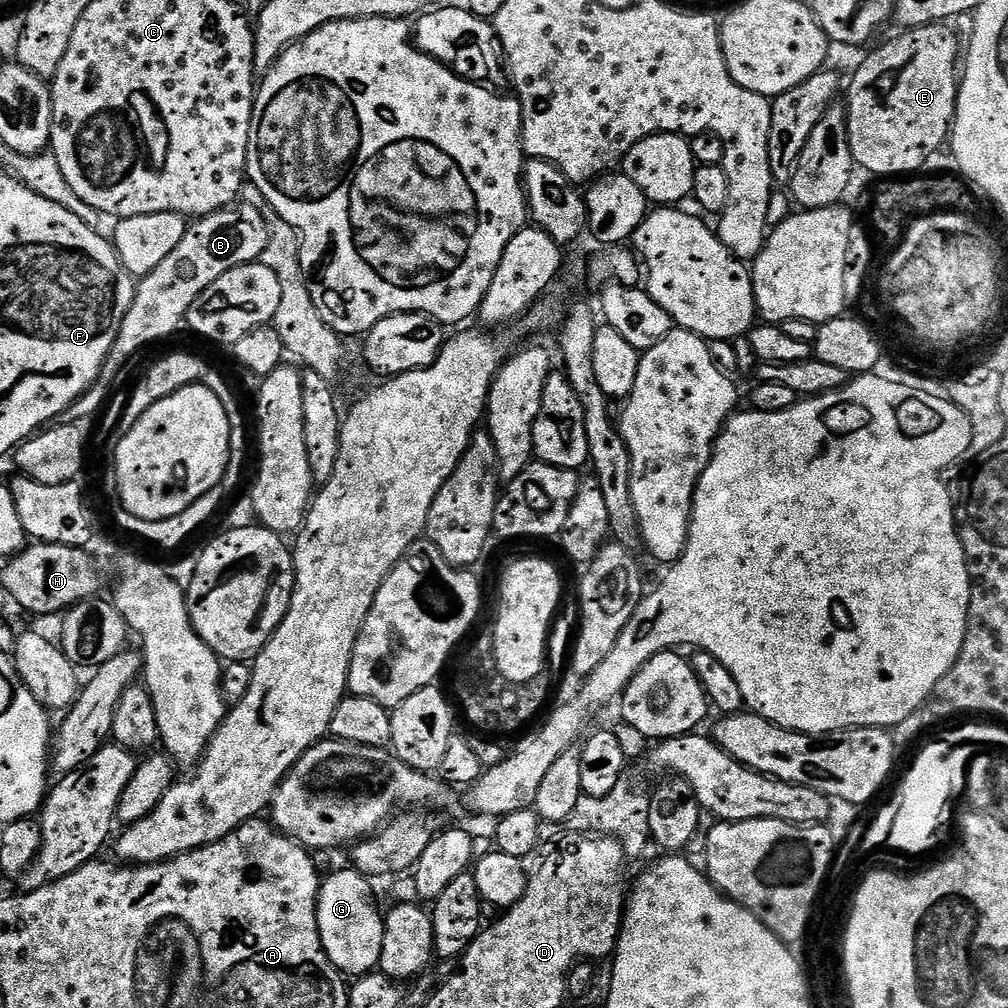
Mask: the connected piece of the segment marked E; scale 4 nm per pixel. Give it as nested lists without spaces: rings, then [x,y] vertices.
[[[941,22],[939,24],[927,24],[924,27],[909,29],[899,33],[900,36],[888,41],[886,44],[878,47],[870,53],[856,68],[856,73],[852,76],[852,81],[847,81],[846,94],[848,90],[848,104],[846,111],[848,113],[848,137],[850,138],[850,150],[852,159],[857,165],[860,164],[868,172],[873,172],[876,178],[895,178],[905,174],[916,174],[921,171],[920,168],[940,147],[945,147],[952,131],[952,121],[956,119],[956,93],[958,91],[958,63],[962,52],[962,42],[960,44],[957,34],[951,29],[952,26]]]

